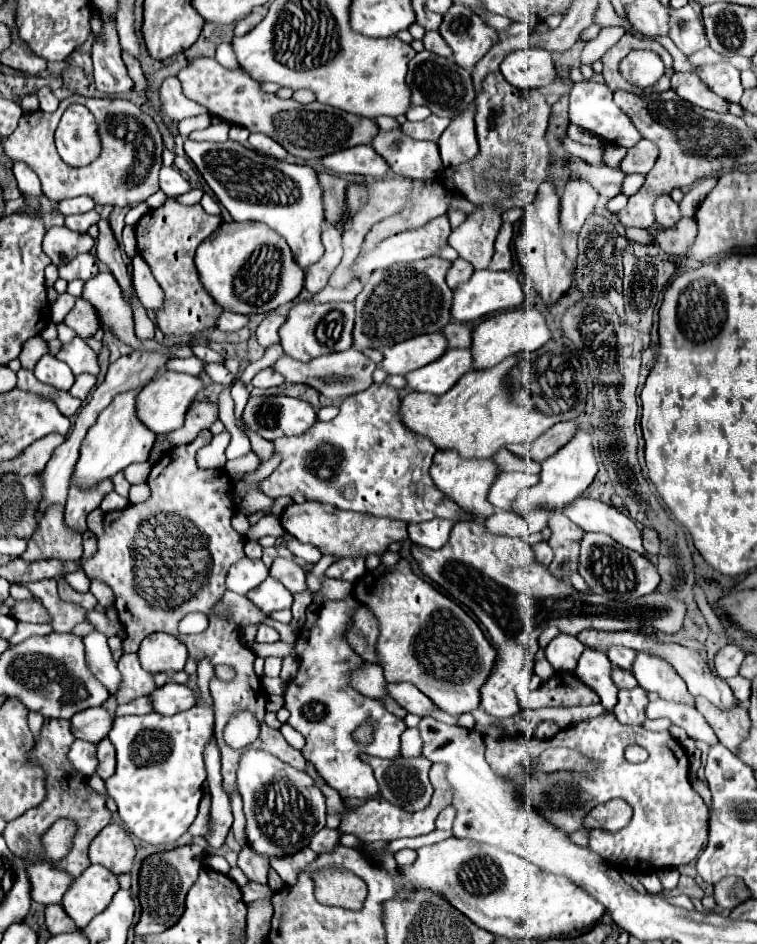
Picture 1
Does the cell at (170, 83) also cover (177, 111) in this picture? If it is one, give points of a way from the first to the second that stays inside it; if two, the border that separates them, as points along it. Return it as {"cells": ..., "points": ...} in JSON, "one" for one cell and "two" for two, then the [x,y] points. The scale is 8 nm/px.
{"cells":"one","points":[[181,107]]}

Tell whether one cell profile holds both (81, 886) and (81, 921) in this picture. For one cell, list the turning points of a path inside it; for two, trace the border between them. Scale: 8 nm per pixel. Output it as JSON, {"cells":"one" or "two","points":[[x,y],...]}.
{"cells":"one","points":[[79,904]]}

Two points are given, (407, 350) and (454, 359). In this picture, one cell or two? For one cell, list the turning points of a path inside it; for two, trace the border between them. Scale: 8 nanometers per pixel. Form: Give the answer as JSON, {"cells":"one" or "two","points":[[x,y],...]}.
{"cells":"two","points":[[405,376],[433,363],[436,359],[442,357],[447,350]]}

